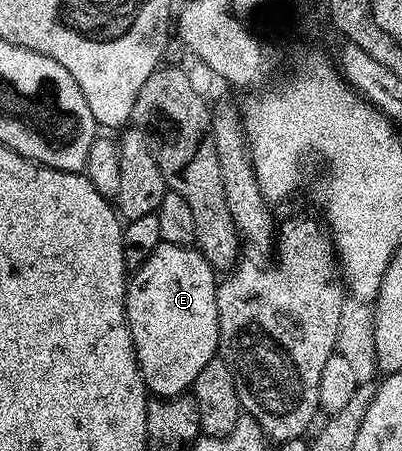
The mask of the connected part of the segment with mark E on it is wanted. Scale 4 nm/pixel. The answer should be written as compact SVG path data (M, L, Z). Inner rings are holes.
M159 245L157 251L153 251L153 255L149 255L149 259L145 259L145 263L140 269L134 270L130 274L127 283L127 326L131 332L133 339L133 347L137 355L137 363L139 370L143 376L143 382L147 385L148 390L156 397L178 397L186 394L192 388L197 379L197 375L201 371L201 367L205 367L205 363L216 360L219 348L219 320L217 319L217 299L215 291L217 288L217 273L212 269L211 265L199 250L194 247L177 247L176 245Z

